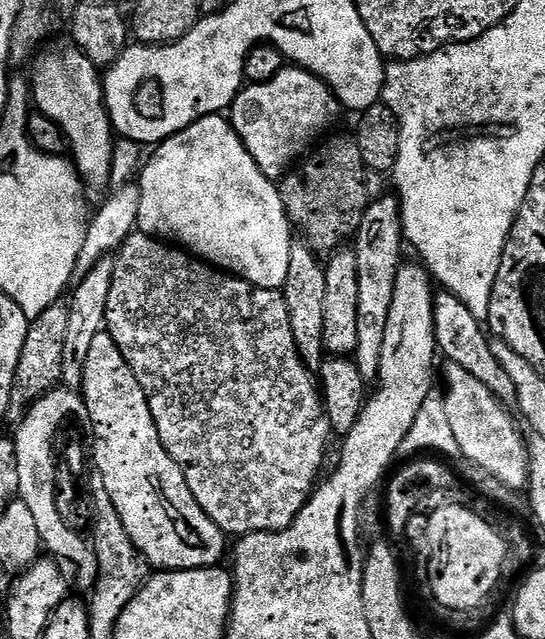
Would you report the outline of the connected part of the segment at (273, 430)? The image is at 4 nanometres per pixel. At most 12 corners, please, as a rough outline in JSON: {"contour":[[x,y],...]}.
{"contour":[[139,230],[106,330],[224,533],[328,440],[283,291]]}

